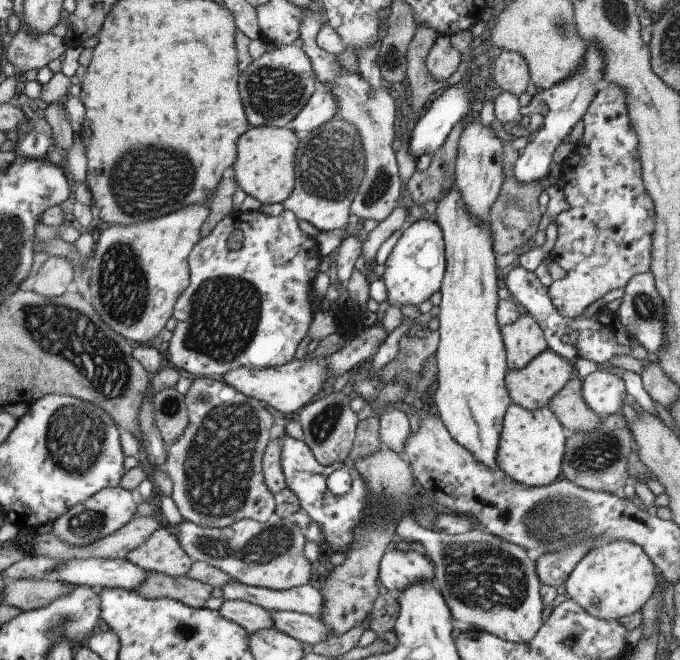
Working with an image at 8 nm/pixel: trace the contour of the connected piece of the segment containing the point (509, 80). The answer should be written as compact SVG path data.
M501 49L494 59L491 64L494 86L499 87L502 92L507 91L517 96L525 92L530 78L523 56Z

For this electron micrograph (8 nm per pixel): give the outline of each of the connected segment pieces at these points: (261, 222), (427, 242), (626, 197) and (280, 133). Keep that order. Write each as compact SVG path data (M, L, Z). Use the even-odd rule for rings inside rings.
M284 209L278 216L268 216L258 211L231 211L229 215L217 222L215 228L205 238L200 238L187 256L189 283L184 292L177 298L172 309L172 317L177 321L177 324L171 334L171 340L167 344L168 364L190 378L202 377L219 380L219 377L223 377L227 372L235 371L242 367L245 369L263 369L289 363L294 358L299 342L306 336L309 324L314 316L314 310L310 303L310 291L318 273L321 257L317 252L315 240L306 236L298 228L298 220L293 215L293 212ZM233 239L236 239L238 249L228 247L229 241Z
M430 219L408 224L393 244L383 266L384 272L379 279L390 305L403 311L404 305L417 307L428 300L433 293L440 291L445 269L444 243L439 226Z
M613 82L601 86L595 98L589 102L582 120L581 144L576 145L571 155L560 163L565 174L565 184L561 190L569 208L555 217L555 242L549 252L550 260L563 268L565 277L553 281L546 290L553 308L564 317L581 315L589 304L609 290L624 288L634 274L647 274L651 264L651 232L655 226L653 202L643 186L637 156L637 136L629 126L623 90Z
M252 127L243 133L236 143L236 158L232 165L237 188L260 204L282 204L294 186L293 168L299 137L287 127Z

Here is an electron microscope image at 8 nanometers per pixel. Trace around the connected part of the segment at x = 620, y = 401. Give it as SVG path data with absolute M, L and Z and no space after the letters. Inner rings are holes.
M594 370L581 380L581 393L588 408L601 417L619 413L628 396L621 378Z

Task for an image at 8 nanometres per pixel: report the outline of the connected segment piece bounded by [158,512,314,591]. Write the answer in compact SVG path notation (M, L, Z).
M159 512L158 517L162 519L165 528L177 538L185 555L192 562L209 564L240 584L283 591L305 585L312 573L314 564L310 564L302 554L306 541L303 530L291 522L291 518L277 520L279 524L242 519L226 528L211 529L186 521L174 527L164 521Z

